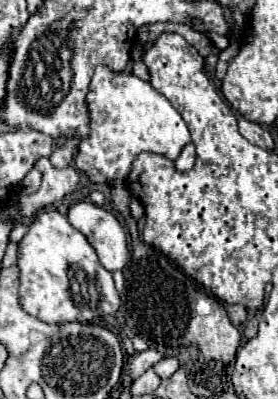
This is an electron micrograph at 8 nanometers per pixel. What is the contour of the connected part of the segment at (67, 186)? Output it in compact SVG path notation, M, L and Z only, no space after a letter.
M39 159L39 163L35 167L43 173L43 183L37 193L19 199L17 213L23 219L33 217L39 209L55 203L55 199L61 199L67 193L77 191L81 185L81 173L73 165L69 165L65 169L55 169L55 167L51 167L49 159Z

